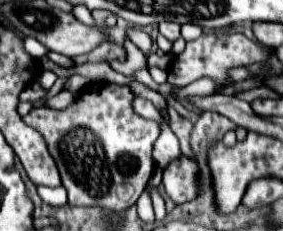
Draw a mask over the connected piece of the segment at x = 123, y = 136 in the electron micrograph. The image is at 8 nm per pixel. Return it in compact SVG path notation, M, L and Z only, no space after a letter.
M94 82L68 108L52 110L36 106L22 118L46 138L72 206L100 206L124 212L144 192L156 168L152 148L160 136L160 124L136 114L132 108L134 98L136 94L130 86Z

